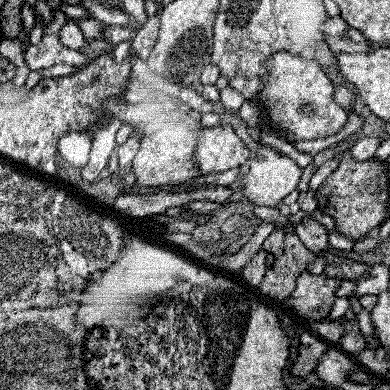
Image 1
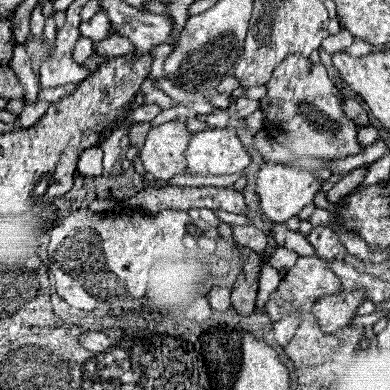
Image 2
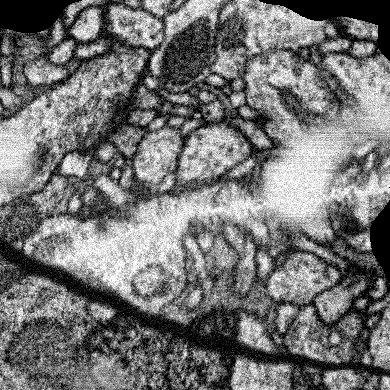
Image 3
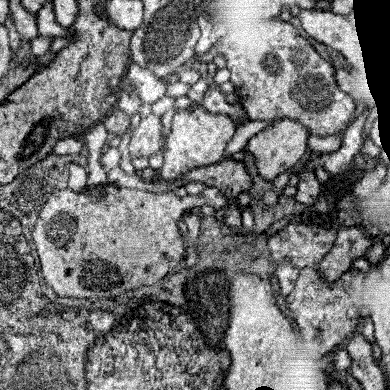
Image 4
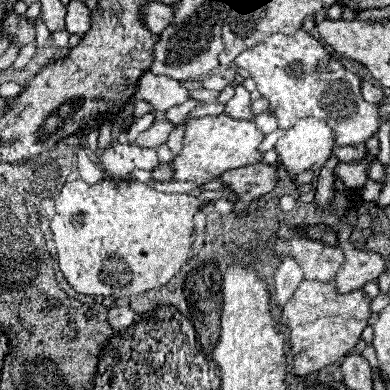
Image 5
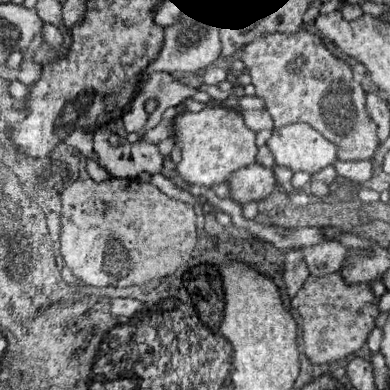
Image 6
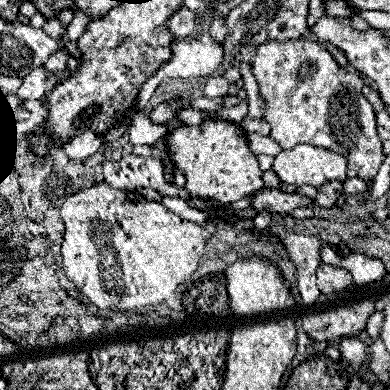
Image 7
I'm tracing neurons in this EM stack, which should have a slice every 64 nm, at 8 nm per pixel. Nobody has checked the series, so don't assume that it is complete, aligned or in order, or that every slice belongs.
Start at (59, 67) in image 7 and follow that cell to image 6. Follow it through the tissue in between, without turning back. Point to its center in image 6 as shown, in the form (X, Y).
(53, 37)

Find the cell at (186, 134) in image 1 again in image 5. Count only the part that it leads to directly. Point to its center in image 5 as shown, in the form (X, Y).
(156, 136)

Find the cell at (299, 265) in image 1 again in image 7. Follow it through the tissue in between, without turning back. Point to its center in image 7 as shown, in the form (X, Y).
(330, 279)

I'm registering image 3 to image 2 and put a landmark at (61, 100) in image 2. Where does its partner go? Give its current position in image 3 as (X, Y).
(43, 97)

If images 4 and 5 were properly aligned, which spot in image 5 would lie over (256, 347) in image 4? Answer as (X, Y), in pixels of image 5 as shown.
(242, 371)

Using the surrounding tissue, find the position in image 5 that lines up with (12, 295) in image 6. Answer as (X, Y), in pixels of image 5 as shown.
(18, 297)

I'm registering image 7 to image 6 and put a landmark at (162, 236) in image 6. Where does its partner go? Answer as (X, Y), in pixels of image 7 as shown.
(163, 257)

